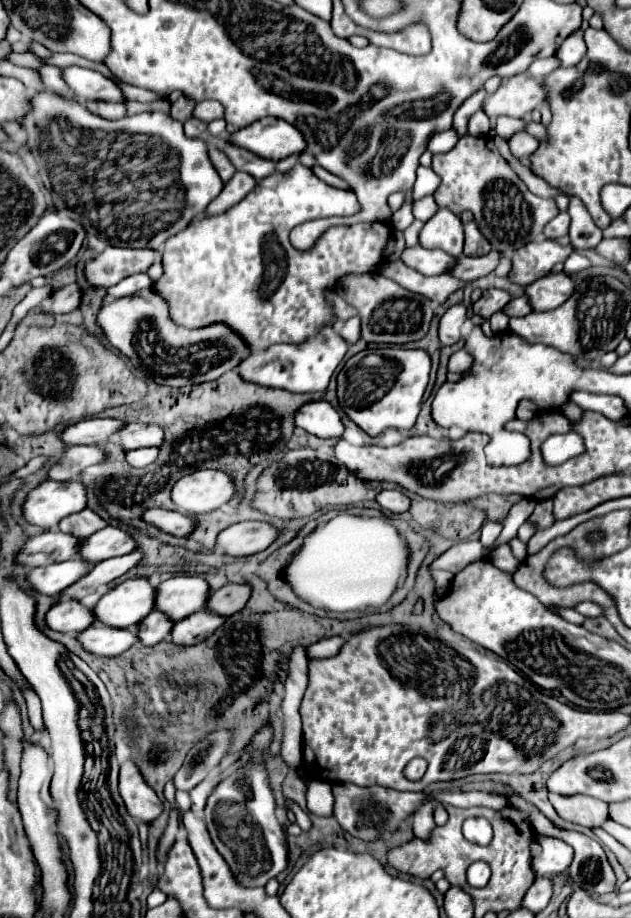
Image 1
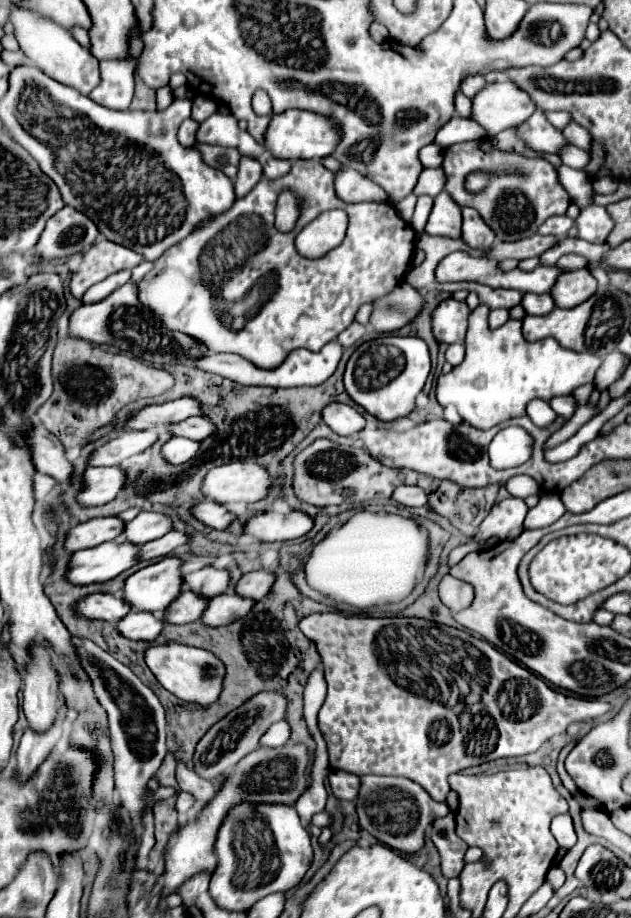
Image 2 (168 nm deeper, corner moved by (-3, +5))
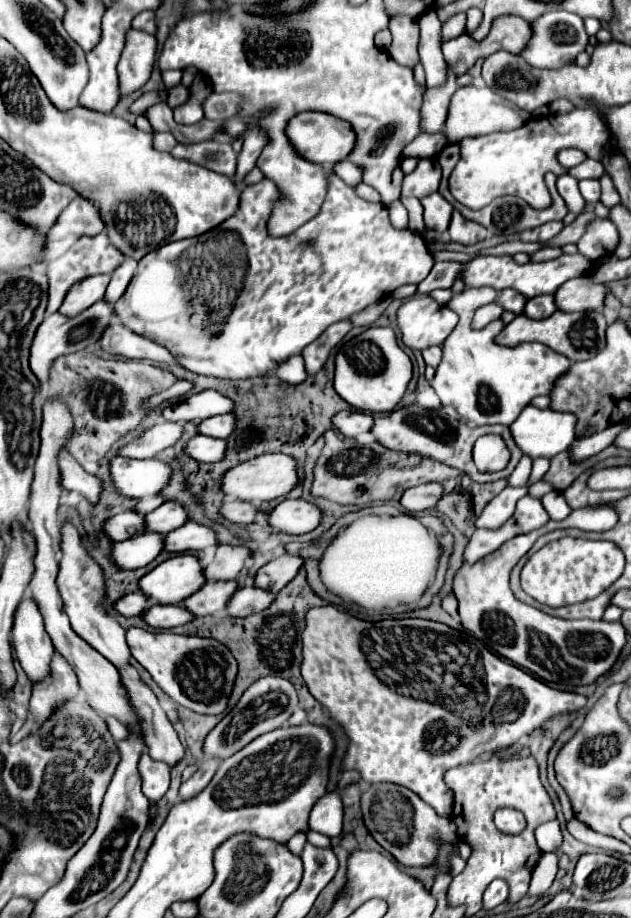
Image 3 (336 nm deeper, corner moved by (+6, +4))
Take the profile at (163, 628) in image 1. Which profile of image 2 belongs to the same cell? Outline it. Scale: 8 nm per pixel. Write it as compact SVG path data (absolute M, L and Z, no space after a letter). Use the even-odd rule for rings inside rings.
M182 590L180 596L164 610L162 620L164 624L188 624L196 622L202 616L202 608L206 608L208 600L194 596L188 590Z

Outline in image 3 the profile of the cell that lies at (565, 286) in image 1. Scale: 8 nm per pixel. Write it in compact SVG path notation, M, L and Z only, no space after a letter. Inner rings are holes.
M579 277L567 281L555 293L555 305L559 311L573 313L573 311L597 311L603 307L605 287L595 283L591 277Z

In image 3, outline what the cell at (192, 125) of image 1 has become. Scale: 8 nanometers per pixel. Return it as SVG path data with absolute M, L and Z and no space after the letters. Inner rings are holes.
M153 133L153 149L171 151L173 145L177 145L177 141L171 133Z

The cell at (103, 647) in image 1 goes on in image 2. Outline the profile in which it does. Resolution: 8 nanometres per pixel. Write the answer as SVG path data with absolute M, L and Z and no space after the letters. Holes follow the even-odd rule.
M128 612L122 620L118 620L116 630L120 636L128 640L144 640L144 642L154 642L160 630L164 628L162 620L156 618L154 614L148 612Z

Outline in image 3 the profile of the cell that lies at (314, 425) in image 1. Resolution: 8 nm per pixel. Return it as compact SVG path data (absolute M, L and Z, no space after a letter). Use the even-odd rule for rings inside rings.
M341 411L341 413L337 413L337 417L333 417L333 425L345 437L357 437L359 433L371 431L373 415L359 413L359 411Z

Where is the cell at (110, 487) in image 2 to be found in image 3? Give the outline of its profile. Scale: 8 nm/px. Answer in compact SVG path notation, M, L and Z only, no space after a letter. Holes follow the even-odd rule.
M117 457L111 463L111 479L121 495L145 497L161 493L173 475L171 465L161 459Z

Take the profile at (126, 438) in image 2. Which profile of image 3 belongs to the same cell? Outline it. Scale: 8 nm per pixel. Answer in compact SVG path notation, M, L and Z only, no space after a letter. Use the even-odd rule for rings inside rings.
M163 421L157 423L155 427L147 429L137 441L129 443L125 449L121 449L119 455L129 455L129 457L157 457L161 451L173 447L181 437L183 437L183 425Z

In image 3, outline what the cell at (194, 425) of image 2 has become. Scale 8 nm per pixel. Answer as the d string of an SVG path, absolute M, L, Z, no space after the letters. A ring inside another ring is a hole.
M227 413L227 415L217 415L217 417L209 417L201 421L199 433L227 439L235 431L235 427L237 427L237 417L233 413Z

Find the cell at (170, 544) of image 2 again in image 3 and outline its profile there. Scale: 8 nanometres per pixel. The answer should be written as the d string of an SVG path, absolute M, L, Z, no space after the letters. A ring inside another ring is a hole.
M189 521L181 529L165 535L165 551L183 553L183 551L199 551L205 547L217 545L217 533L205 525Z

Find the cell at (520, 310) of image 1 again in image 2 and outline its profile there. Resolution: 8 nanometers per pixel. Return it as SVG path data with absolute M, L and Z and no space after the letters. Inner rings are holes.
M524 294L522 298L522 308L526 310L526 314L534 314L534 316L542 316L548 314L554 308L554 300L550 294Z

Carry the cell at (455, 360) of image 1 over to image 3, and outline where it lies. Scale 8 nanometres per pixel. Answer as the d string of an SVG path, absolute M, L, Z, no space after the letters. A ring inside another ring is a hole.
M427 347L425 351L421 351L423 359L425 359L425 365L429 367L437 367L441 363L441 347Z

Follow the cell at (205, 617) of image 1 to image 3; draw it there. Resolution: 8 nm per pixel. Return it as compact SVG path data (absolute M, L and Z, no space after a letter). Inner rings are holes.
M241 587L233 595L233 601L229 601L229 609L225 609L225 613L233 617L249 617L253 613L269 609L273 601L275 601L275 593L271 591L259 587Z

